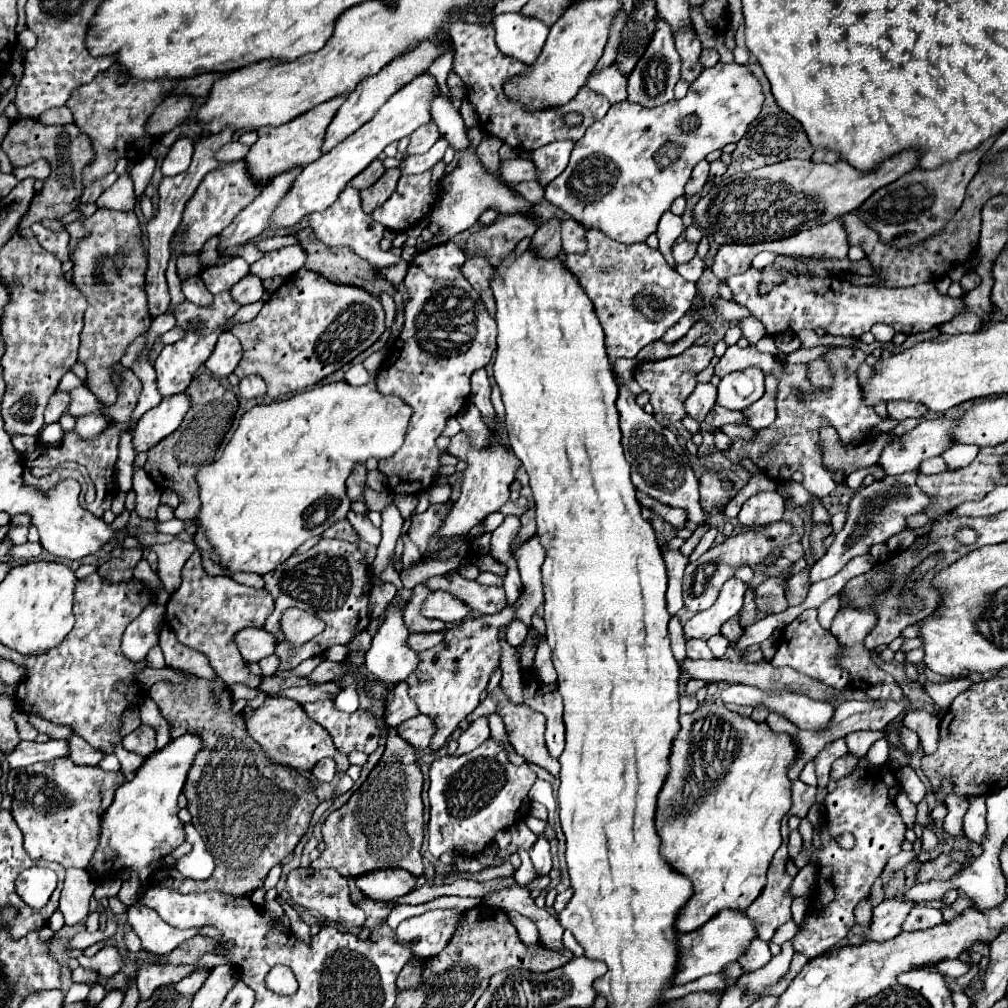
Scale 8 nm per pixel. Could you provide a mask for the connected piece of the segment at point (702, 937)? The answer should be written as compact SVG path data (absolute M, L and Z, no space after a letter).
M725 909L717 913L713 919L709 919L703 927L679 935L679 973L675 977L675 985L683 985L689 981L695 981L703 975L717 973L725 969L727 965L739 961L741 955L745 955L751 941L757 937L757 921L753 921L745 911Z

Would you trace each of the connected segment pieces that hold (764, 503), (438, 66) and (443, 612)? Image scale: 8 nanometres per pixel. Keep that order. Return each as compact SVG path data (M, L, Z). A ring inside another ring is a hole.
M759 491L757 495L749 497L737 519L745 527L755 527L755 525L767 525L771 521L779 521L785 511L785 497L779 495L777 491Z
M453 51L441 55L441 57L429 67L429 73L433 73L433 75L437 77L437 81L439 81L439 89L442 92L442 95L448 100L452 100L446 83L449 71L451 71L451 61L453 61Z
M433 591L427 597L421 613L425 617L441 619L445 623L461 623L465 617L471 615L471 609L459 597L453 597L453 593Z

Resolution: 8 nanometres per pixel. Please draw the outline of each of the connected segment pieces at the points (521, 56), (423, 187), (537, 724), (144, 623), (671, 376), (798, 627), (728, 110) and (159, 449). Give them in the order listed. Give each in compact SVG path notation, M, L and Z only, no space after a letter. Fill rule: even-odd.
M501 13L493 19L495 25L495 43L497 47L527 65L531 65L549 35L549 27L535 17L527 17L523 13Z
M431 171L405 175L399 179L395 193L385 201L385 205L373 211L373 219L397 233L407 231L425 219L437 197L439 195L431 189Z
M509 699L499 701L497 715L501 715L509 743L513 749L523 755L529 763L535 763L547 769L551 775L559 775L559 761L553 759L545 747L545 717L541 713L533 713L529 705L511 703Z
M149 603L141 611L141 615L135 621L131 621L131 625L123 633L121 643L121 651L125 653L125 657L129 657L131 661L141 661L149 653L149 649L153 649L159 643L157 627L163 623L163 615L163 605Z
M691 345L687 351L683 351L677 357L669 357L669 359L661 359L661 361L649 361L649 363L641 363L635 369L635 379L641 385L643 391L647 391L651 395L651 405L653 405L653 415L655 419L663 425L663 427L673 427L675 423L679 423L687 413L683 409L683 401L691 395L691 391L697 385L697 375L709 365L713 357L713 349L711 347L697 347Z
M817 609L803 611L793 623L783 629L781 643L777 647L771 665L789 665L799 673L806 674L817 681L823 681L828 686L843 689L849 684L849 674L839 667L839 643L837 639L819 625ZM789 637L789 639L787 639Z
M721 61L715 67L703 69L679 101L673 99L653 109L627 99L615 103L609 113L601 121L595 121L575 143L567 169L545 187L545 199L567 211L583 227L601 229L615 241L627 245L645 241L657 229L661 215L671 207L673 199L685 193L693 167L711 151L723 149L727 143L737 143L747 125L761 113L761 105L761 83L749 67Z
M197 375L187 387L187 395L191 397L191 409L185 415L183 423L177 427L177 431L173 431L169 437L161 439L153 449L149 449L147 453L149 457L145 463L145 471L153 481L161 485L161 489L177 491L181 503L175 509L175 517L183 521L195 519L199 513L199 499L197 499L199 467L215 461L217 447L221 445L225 433L229 431L233 423L233 415L237 411L237 399L233 391L225 389L211 375Z

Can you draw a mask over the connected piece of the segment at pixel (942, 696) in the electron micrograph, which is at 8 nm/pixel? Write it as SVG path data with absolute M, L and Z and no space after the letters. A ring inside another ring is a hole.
M961 678L945 683L925 685L923 688L938 708L949 709L953 699L972 684L973 682L968 678Z

